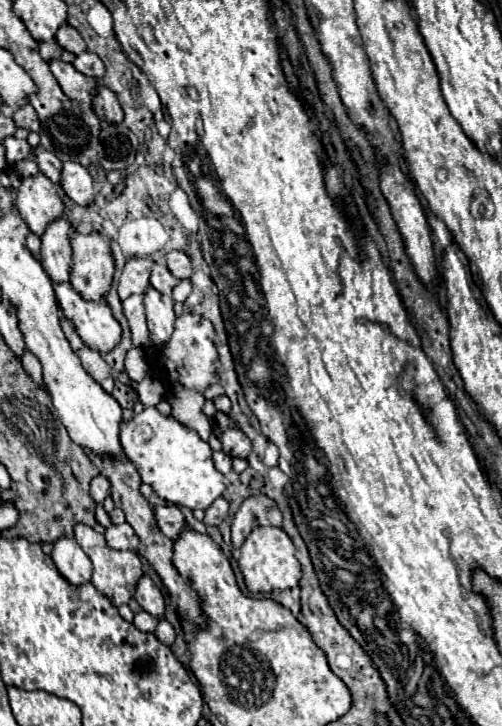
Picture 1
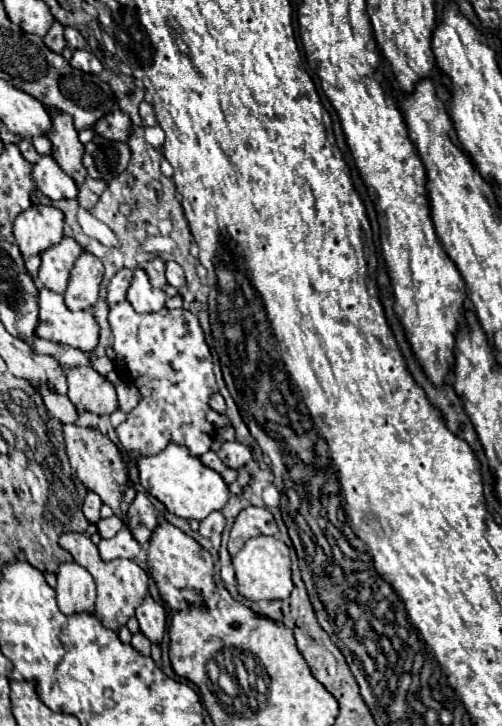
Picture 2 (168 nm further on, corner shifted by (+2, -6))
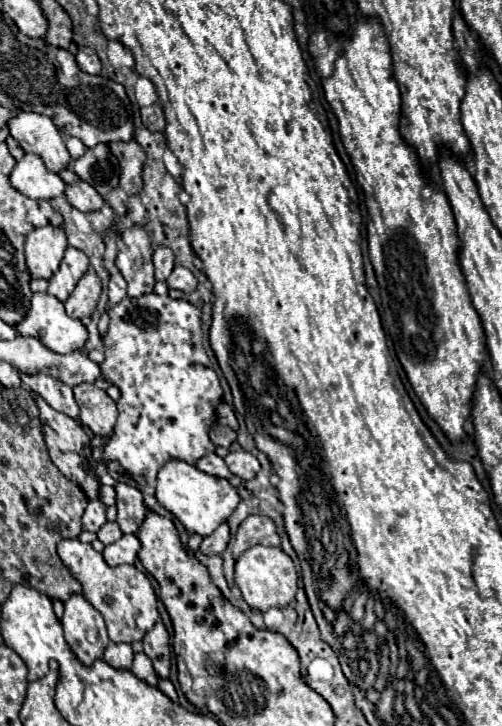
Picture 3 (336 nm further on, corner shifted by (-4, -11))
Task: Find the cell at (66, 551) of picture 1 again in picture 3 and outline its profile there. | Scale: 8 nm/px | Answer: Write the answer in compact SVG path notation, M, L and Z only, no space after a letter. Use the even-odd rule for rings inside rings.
M82 592L72 594L66 600L62 626L64 626L66 642L70 644L74 654L88 666L104 654L104 648L110 642L102 614L84 598ZM88 628L98 628L98 640L94 644L86 640Z

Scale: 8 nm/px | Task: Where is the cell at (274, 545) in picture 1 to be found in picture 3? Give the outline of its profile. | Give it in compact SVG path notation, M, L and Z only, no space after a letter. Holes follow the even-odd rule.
M252 546L248 548L238 560L236 560L236 584L242 592L242 598L248 602L248 606L258 608L260 612L266 612L270 608L284 608L294 600L296 594L296 566L292 558L282 550L282 548L272 548L272 546Z

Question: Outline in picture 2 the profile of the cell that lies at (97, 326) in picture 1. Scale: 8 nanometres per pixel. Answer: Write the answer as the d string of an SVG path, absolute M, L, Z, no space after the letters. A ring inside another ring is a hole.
M42 287L38 291L38 315L40 315L40 323L36 325L36 335L42 337L42 339L48 339L48 341L54 341L54 343L66 343L66 345L72 345L80 351L92 351L98 343L98 325L96 325L96 319L92 317L92 313L88 311L70 311L64 303L64 297L54 293L54 291L48 291L46 287Z

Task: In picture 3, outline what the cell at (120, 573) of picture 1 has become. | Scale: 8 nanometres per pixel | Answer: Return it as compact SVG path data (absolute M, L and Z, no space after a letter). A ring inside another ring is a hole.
M62 540L58 544L58 556L62 562L70 568L70 572L80 580L84 596L90 600L90 604L104 616L108 636L112 642L134 642L142 640L144 634L154 626L158 620L158 598L154 594L154 588L146 574L138 570L136 566L108 566L90 544L84 544L80 540Z

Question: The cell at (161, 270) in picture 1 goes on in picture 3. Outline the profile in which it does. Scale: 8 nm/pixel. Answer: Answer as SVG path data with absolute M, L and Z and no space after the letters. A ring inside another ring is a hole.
M158 246L154 250L152 262L154 262L154 268L156 268L156 280L166 280L174 270L174 254L166 246Z

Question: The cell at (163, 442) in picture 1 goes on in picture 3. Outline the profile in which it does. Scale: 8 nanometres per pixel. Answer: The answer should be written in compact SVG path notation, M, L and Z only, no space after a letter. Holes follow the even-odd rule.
M168 460L158 472L156 500L168 512L172 512L190 534L208 536L222 522L226 522L230 518L230 514L236 510L236 506L240 502L240 496L238 496L236 488L228 484L228 480L210 476L210 474L198 470L196 466L186 464L184 460Z

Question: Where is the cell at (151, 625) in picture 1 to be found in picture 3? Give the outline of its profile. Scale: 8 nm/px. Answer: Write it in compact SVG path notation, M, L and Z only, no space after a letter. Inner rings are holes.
M138 652L134 654L134 662L132 662L132 672L140 678L140 680L146 680L148 684L154 684L156 686L156 672L154 672L154 666L152 666L152 660L144 654L144 652Z

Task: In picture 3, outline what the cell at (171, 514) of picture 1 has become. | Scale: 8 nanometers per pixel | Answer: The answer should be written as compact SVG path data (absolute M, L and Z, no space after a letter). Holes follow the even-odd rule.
M118 484L116 486L118 492L118 524L122 528L124 534L134 534L138 536L142 522L148 516L148 506L144 504L144 496L138 488L128 486L128 484Z

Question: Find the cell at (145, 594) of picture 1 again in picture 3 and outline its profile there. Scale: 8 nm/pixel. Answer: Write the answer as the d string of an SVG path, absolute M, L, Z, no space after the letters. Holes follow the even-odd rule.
M158 620L154 624L154 628L146 632L142 642L144 642L144 652L152 658L152 664L154 664L154 670L158 672L158 676L168 678L168 672L170 672L170 636L168 636L164 622Z

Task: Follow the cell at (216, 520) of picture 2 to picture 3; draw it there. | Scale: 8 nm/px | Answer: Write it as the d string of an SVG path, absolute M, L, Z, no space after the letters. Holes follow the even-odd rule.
M220 524L212 534L208 534L202 544L200 544L200 550L204 554L222 554L226 550L226 544L228 544L228 538L230 538L230 530L228 530L228 524Z

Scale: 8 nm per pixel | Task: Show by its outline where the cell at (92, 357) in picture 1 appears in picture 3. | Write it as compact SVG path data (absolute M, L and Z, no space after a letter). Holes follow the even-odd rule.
M78 384L74 388L74 398L80 406L80 422L94 434L108 440L118 418L116 402L106 394L106 390L100 390L96 384Z

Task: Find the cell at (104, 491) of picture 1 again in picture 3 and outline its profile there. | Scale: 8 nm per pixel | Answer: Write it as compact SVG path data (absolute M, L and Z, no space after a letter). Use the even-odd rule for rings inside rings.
M92 500L82 516L82 526L84 530L98 532L106 524L106 504L100 500Z

